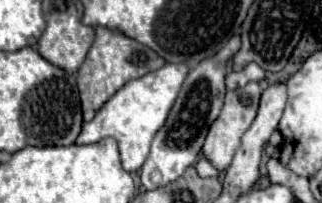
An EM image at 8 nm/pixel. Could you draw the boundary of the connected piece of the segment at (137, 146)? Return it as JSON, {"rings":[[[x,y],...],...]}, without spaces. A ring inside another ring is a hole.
{"rings":[[[165,63],[159,71],[147,73],[145,77],[125,83],[103,105],[103,109],[95,115],[93,121],[83,123],[83,131],[81,131],[81,137],[77,139],[77,143],[85,145],[85,143],[95,143],[97,139],[103,139],[103,137],[113,137],[119,143],[123,169],[129,173],[139,171],[149,157],[149,147],[151,147],[155,133],[165,125],[165,119],[177,99],[177,93],[181,89],[187,73],[189,73],[187,63]]]}

